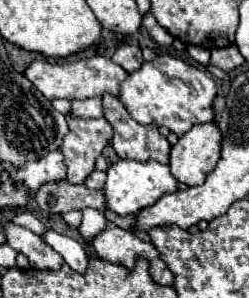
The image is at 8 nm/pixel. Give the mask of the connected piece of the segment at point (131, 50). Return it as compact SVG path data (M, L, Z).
M123 45L123 47L119 47L111 59L115 63L119 63L127 73L133 73L133 71L137 71L143 65L141 47L137 47L137 45Z

